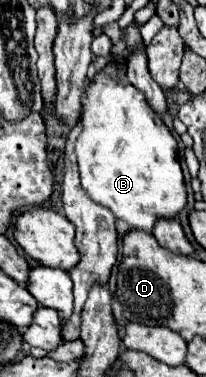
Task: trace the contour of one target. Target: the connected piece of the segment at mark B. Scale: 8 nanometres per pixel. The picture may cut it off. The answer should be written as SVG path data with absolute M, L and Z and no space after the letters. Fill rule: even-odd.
M144 48L128 56L126 78L112 80L104 72L96 72L92 78L86 78L80 114L82 134L76 140L76 156L82 188L88 196L112 210L116 218L128 222L130 228L150 232L156 220L176 218L186 206L186 186L176 154L178 144L162 118L156 116L156 112L164 114L168 106L162 88L148 72Z

